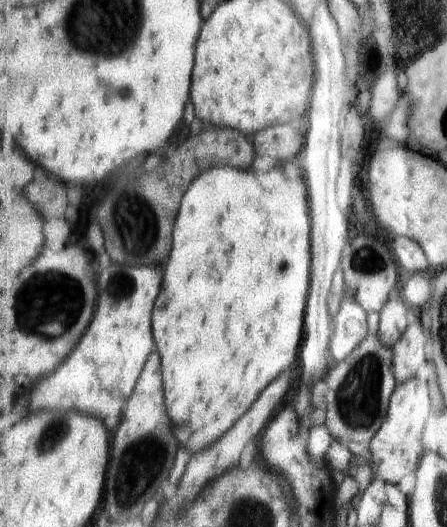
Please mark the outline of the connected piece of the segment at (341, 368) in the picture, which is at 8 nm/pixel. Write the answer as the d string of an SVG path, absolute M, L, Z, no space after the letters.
M378 334L368 336L346 361L336 362L326 381L327 426L343 445L370 445L387 420L392 396L399 388L395 374L395 350L384 345Z

